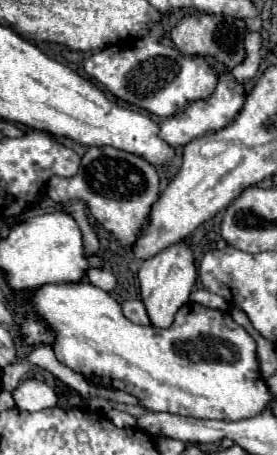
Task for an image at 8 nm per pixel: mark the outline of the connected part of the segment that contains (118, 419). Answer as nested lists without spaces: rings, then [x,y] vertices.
[[[111,408],[109,412],[105,412],[105,416],[107,416],[115,426],[119,426],[119,428],[133,428],[133,426],[135,426],[135,418],[133,418],[131,414],[127,414],[127,412],[117,410],[117,408]]]

